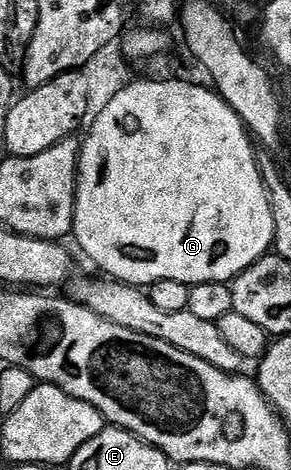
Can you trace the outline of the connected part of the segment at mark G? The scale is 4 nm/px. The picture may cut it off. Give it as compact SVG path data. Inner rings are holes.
M128 81L123 89L117 92L117 96L114 96L113 100L110 100L109 104L102 109L100 114L94 115L94 117L90 119L91 131L85 136L82 135L79 148L79 171L77 172L77 184L75 185L75 225L73 227L73 238L79 241L80 248L103 269L100 271L102 271L106 277L117 282L126 282L128 286L146 288L161 280L177 280L189 287L196 286L197 284L205 284L206 282L225 282L230 284L235 281L235 277L238 276L238 274L245 272L245 268L257 264L257 260L264 258L275 245L275 241L273 240L273 212L269 209L269 196L265 192L265 184L261 180L261 172L257 168L257 150L253 145L253 139L244 128L243 121L239 119L237 112L233 112L233 108L229 108L229 104L225 104L223 97L221 97L220 94L216 94L214 89L208 88L206 85L204 85L205 87L194 86L191 82L151 81L155 82Z

